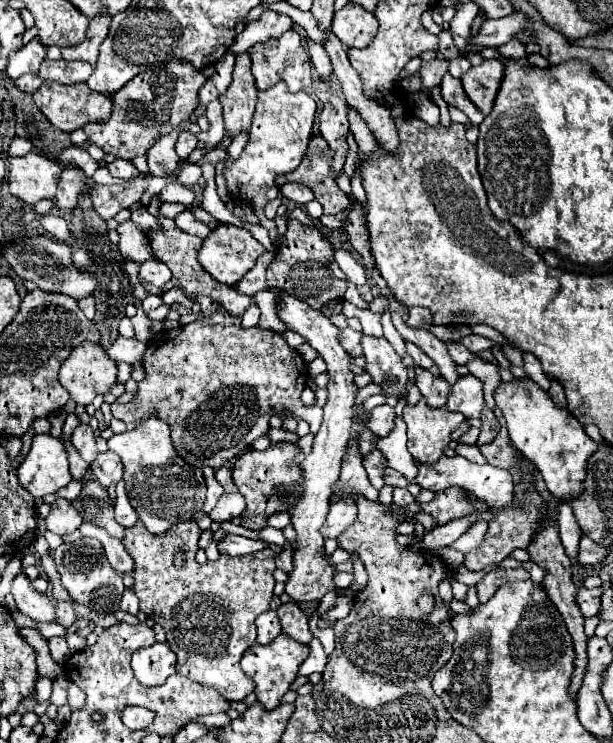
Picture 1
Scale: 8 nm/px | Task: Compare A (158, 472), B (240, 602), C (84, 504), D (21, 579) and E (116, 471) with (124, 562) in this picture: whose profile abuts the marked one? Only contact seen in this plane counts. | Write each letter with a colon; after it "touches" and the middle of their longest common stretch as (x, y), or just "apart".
A: apart
B: touches (130, 556)
C: touches (107, 532)
D: apart
E: apart

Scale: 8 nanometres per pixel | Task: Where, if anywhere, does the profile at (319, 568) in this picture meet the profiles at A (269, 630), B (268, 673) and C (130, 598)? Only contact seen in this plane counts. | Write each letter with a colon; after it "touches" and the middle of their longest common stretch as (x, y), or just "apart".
A: apart
B: apart
C: apart

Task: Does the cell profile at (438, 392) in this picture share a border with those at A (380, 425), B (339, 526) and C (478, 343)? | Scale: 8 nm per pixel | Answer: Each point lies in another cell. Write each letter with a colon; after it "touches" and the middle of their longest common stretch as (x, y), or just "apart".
A: apart
B: apart
C: apart

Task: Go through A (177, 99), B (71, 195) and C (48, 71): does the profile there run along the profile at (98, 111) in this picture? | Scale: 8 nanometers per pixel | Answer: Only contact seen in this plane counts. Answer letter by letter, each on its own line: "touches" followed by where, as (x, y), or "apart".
A: touches (107, 118)
B: apart
C: touches (65, 84)

